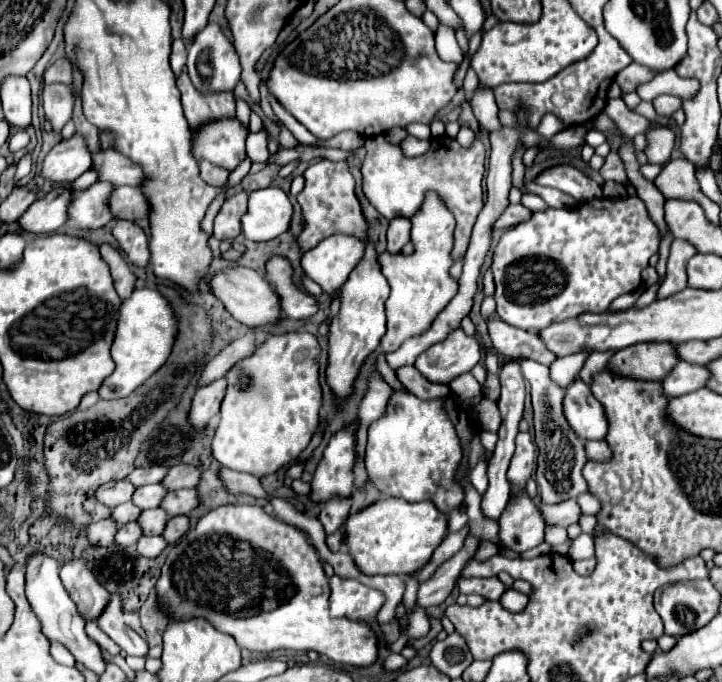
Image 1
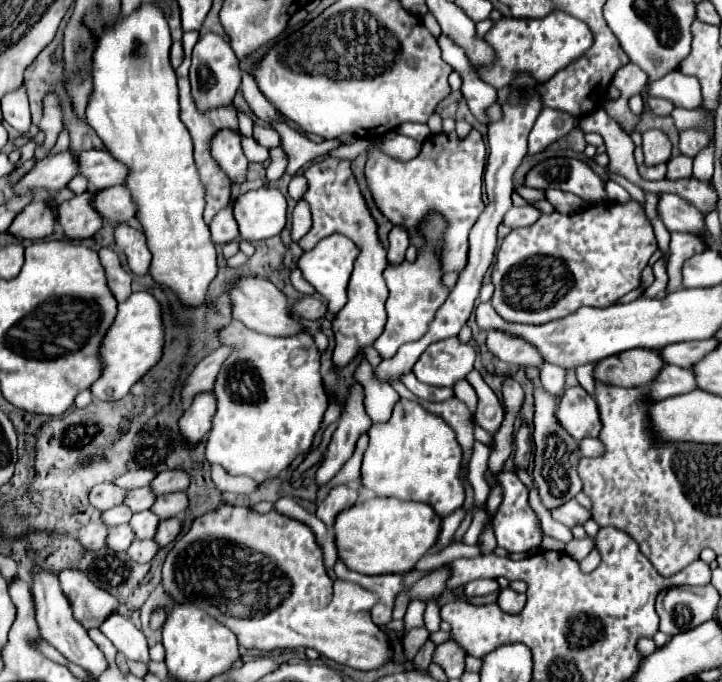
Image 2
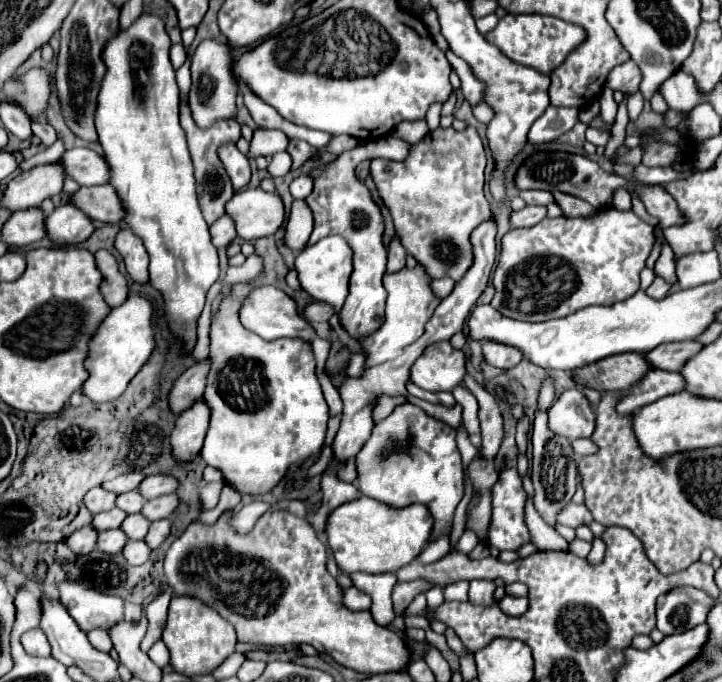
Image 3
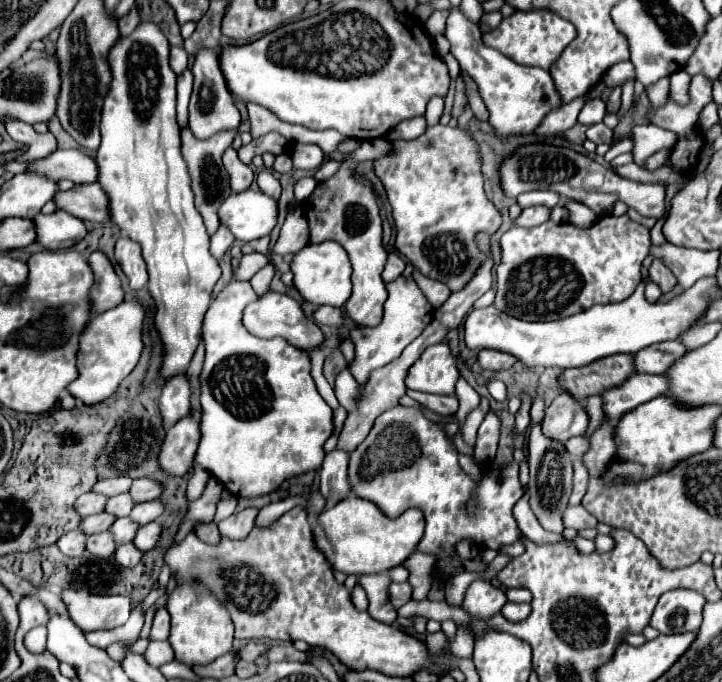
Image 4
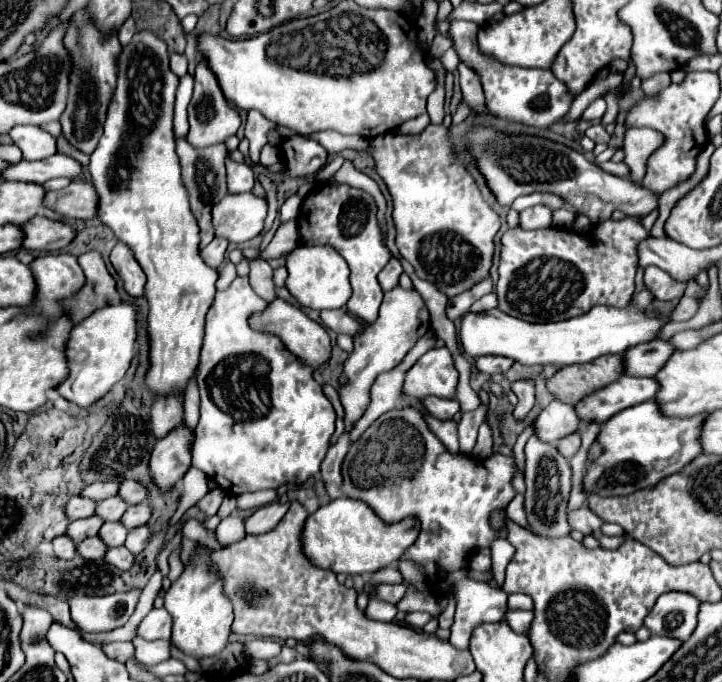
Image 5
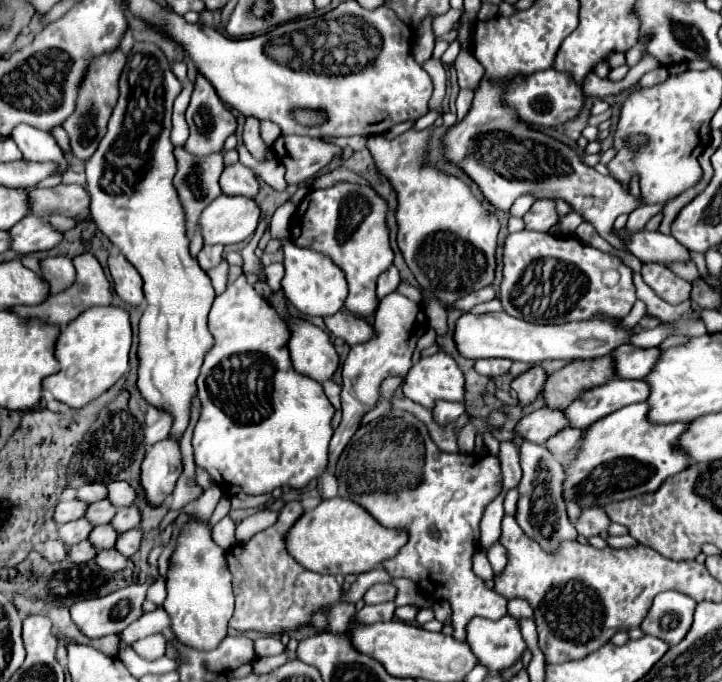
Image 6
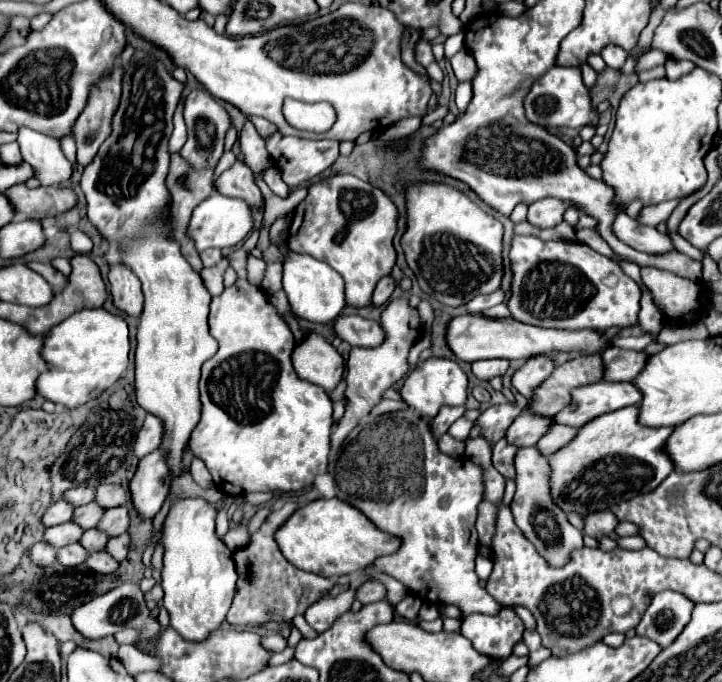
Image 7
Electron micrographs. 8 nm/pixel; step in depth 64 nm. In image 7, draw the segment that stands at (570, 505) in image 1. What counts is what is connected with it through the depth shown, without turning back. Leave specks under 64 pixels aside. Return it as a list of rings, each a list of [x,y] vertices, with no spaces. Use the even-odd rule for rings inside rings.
[[[600,510],[600,512],[592,512],[588,516],[584,516],[584,534],[592,536],[592,538],[600,538],[600,536],[612,536],[614,526],[618,524],[616,516],[612,516],[610,510]]]

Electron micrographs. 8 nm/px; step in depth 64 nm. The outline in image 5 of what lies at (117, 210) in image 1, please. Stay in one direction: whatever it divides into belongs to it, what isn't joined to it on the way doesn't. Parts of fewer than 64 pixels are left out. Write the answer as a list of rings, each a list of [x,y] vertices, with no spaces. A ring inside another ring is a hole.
[[[74,180],[68,188],[48,192],[44,198],[44,206],[66,218],[92,220],[98,216],[98,192],[90,182]]]

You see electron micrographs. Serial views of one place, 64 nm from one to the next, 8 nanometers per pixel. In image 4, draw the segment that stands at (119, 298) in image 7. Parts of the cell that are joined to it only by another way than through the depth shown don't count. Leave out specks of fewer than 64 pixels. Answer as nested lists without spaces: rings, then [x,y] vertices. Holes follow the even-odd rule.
[[[122,236],[122,238],[118,238],[114,252],[116,252],[116,260],[118,260],[120,268],[124,270],[124,274],[130,280],[130,288],[132,290],[144,288],[148,282],[148,272],[146,272],[146,262],[142,258],[140,244]]]

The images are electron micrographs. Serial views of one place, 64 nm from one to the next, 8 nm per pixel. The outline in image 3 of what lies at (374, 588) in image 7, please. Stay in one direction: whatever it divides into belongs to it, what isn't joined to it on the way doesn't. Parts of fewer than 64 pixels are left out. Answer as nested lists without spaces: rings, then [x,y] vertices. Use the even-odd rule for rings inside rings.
[[[414,580],[414,582],[402,582],[402,584],[396,584],[394,592],[392,592],[392,600],[394,600],[394,612],[396,616],[402,616],[404,610],[408,608],[408,604],[422,592],[428,592],[430,588],[434,588],[436,584],[430,582],[430,580]]]

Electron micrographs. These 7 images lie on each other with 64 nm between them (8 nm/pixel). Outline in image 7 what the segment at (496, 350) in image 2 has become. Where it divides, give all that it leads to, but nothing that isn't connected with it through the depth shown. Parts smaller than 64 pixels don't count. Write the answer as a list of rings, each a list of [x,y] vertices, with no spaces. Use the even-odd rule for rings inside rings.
[[[478,360],[472,364],[472,372],[478,380],[490,380],[494,376],[504,376],[508,366],[508,360]]]

